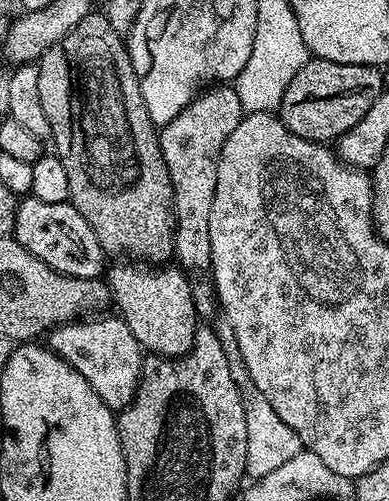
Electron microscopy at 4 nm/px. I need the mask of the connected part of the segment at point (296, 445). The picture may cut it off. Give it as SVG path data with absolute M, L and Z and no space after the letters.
M217 314L212 321L212 328L215 336L218 337L225 350L226 361L229 362L230 377L239 387L239 393L242 397L242 405L246 412L246 431L247 431L247 469L246 473L249 478L258 480L264 475L268 475L275 469L279 468L294 456L304 450L301 438L298 433L294 432L290 426L274 411L265 394L254 384L253 378L250 377L249 370L242 358L241 349L238 348L238 341L234 334L234 328L231 326L230 317L224 314Z

